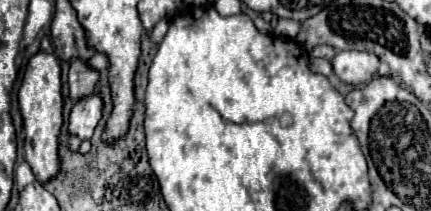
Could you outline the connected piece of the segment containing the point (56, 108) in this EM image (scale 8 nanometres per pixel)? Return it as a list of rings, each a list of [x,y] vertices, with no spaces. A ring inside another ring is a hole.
[[[38,52],[28,60],[22,86],[18,90],[18,108],[24,120],[24,158],[40,182],[58,174],[58,136],[62,128],[62,80],[60,62],[54,54]]]

